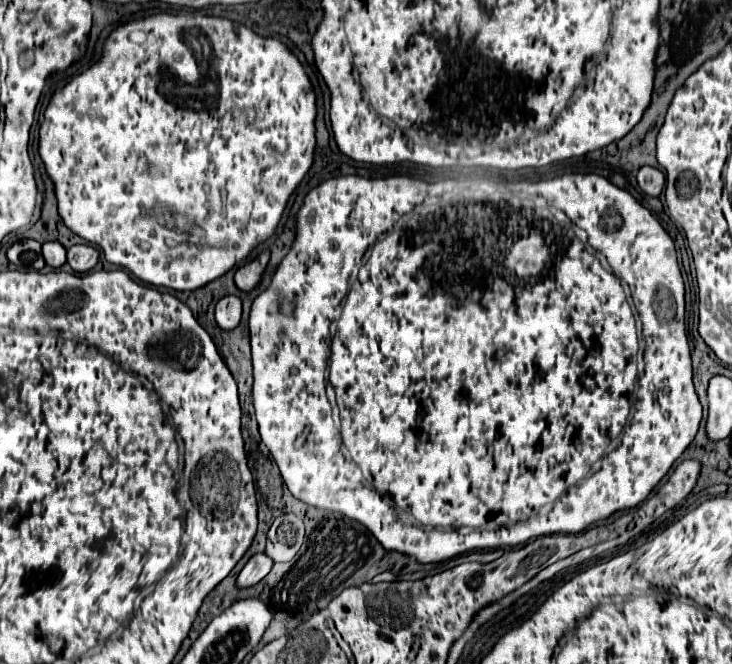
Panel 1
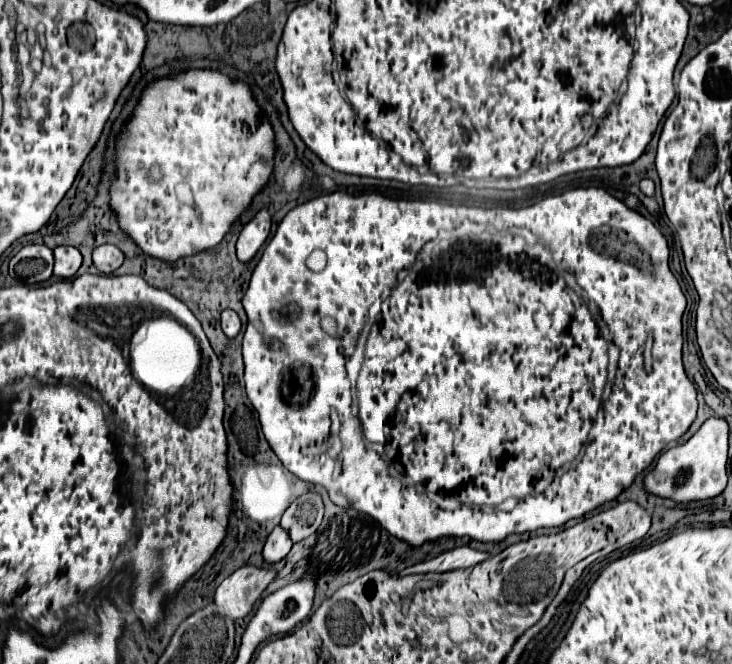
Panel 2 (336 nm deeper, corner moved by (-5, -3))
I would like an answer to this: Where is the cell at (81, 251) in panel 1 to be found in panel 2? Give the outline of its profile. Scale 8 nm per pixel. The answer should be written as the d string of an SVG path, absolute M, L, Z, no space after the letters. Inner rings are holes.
M101 244L93 250L93 264L103 274L113 274L123 264L123 254L117 246Z

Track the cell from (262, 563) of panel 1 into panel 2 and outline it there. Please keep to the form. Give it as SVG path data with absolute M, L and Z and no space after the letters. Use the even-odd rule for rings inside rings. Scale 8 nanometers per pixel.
M277 526L277 528L269 534L269 538L267 538L267 542L265 542L263 560L265 560L267 564L277 564L277 562L281 562L281 560L289 554L291 546L293 546L291 538L285 534L283 528Z

